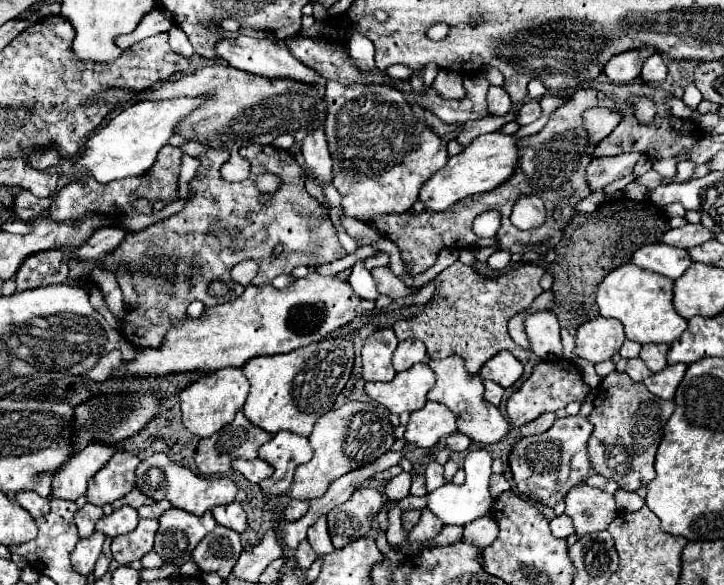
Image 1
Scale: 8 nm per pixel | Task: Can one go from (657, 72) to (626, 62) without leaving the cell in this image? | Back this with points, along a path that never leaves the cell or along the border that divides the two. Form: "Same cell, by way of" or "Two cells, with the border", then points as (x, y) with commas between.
Two cells, with the border (640, 77), (641, 69), (643, 63), (645, 62), (645, 59), (656, 52)

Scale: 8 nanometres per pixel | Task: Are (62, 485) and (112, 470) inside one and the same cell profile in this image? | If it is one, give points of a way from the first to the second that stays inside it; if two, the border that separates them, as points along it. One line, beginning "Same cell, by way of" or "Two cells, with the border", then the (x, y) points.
Two cells, with the border (85, 496), (91, 477), (109, 461), (113, 453), (115, 453), (116, 447)

